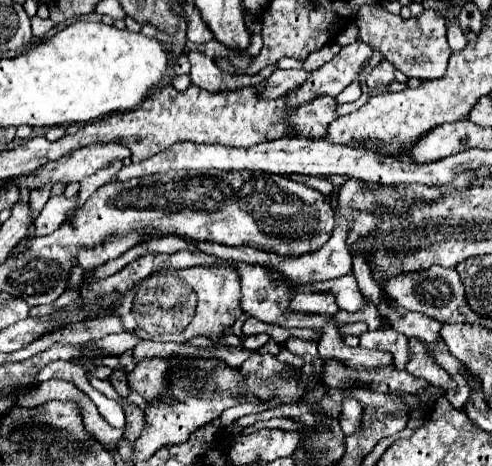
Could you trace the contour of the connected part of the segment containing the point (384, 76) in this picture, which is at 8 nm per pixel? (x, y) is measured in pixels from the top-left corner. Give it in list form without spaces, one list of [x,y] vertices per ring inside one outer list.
[[[380,61],[378,67],[374,67],[374,71],[368,75],[368,87],[370,89],[384,89],[394,81],[394,67],[390,61]]]

